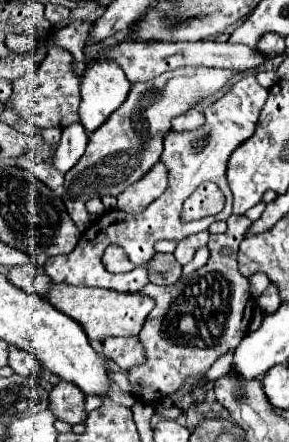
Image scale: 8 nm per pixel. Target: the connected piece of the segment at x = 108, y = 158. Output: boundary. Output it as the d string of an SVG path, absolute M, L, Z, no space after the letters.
M185 66L169 70L149 82L133 84L125 104L121 104L121 108L117 108L117 112L113 112L113 116L109 116L109 120L89 136L85 154L65 174L65 192L61 198L77 228L83 232L83 214L87 216L83 204L89 198L105 194L119 196L127 186L141 180L141 176L145 176L153 164L157 164L163 152L165 132L171 130L171 120L175 116L181 116L189 108L195 108L199 102L213 96L241 74L243 72L231 72L227 68Z

